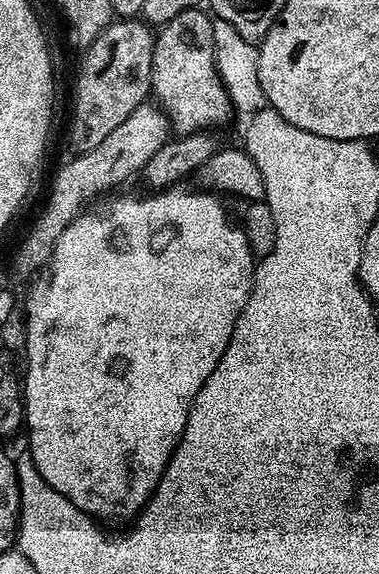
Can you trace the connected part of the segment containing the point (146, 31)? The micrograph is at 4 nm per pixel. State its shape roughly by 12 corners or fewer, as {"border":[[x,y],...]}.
{"border":[[119,18],[82,53],[71,144],[93,150],[152,95],[156,33]]}

